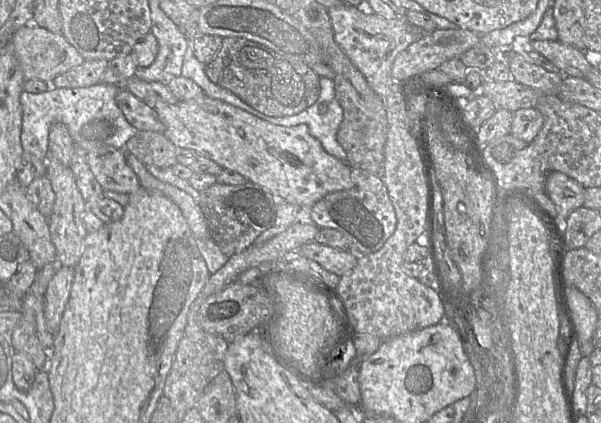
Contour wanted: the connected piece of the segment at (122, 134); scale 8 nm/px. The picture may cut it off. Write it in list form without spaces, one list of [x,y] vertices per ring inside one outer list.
[[[100,82],[81,88],[55,88],[50,85],[50,88],[42,93],[29,93],[23,90],[20,102],[23,111],[21,142],[24,151],[46,162],[49,131],[57,122],[65,124],[76,145],[87,151],[102,145],[124,150],[126,142],[138,130],[126,120],[116,104],[118,89],[118,85]]]

